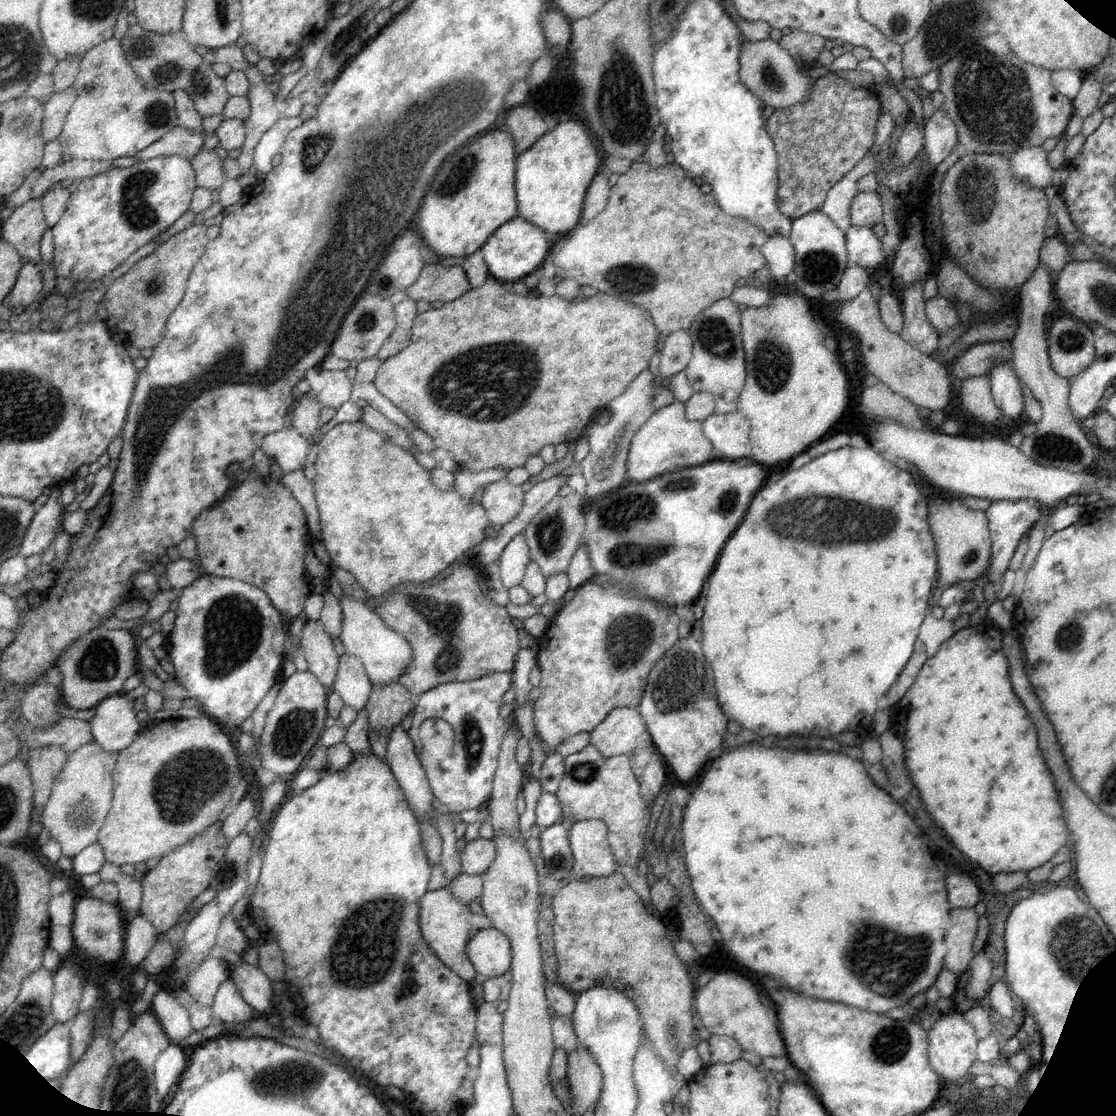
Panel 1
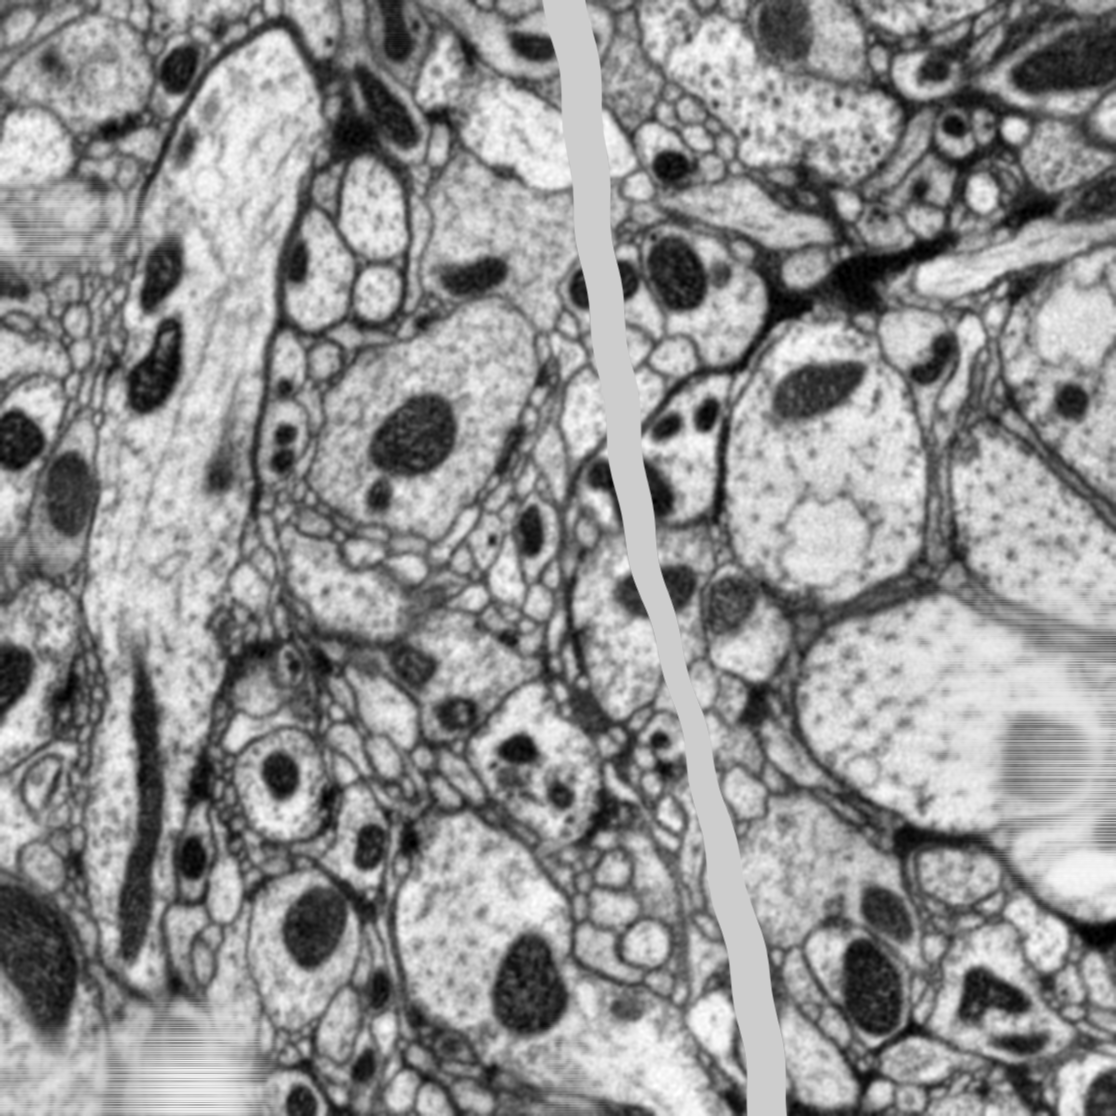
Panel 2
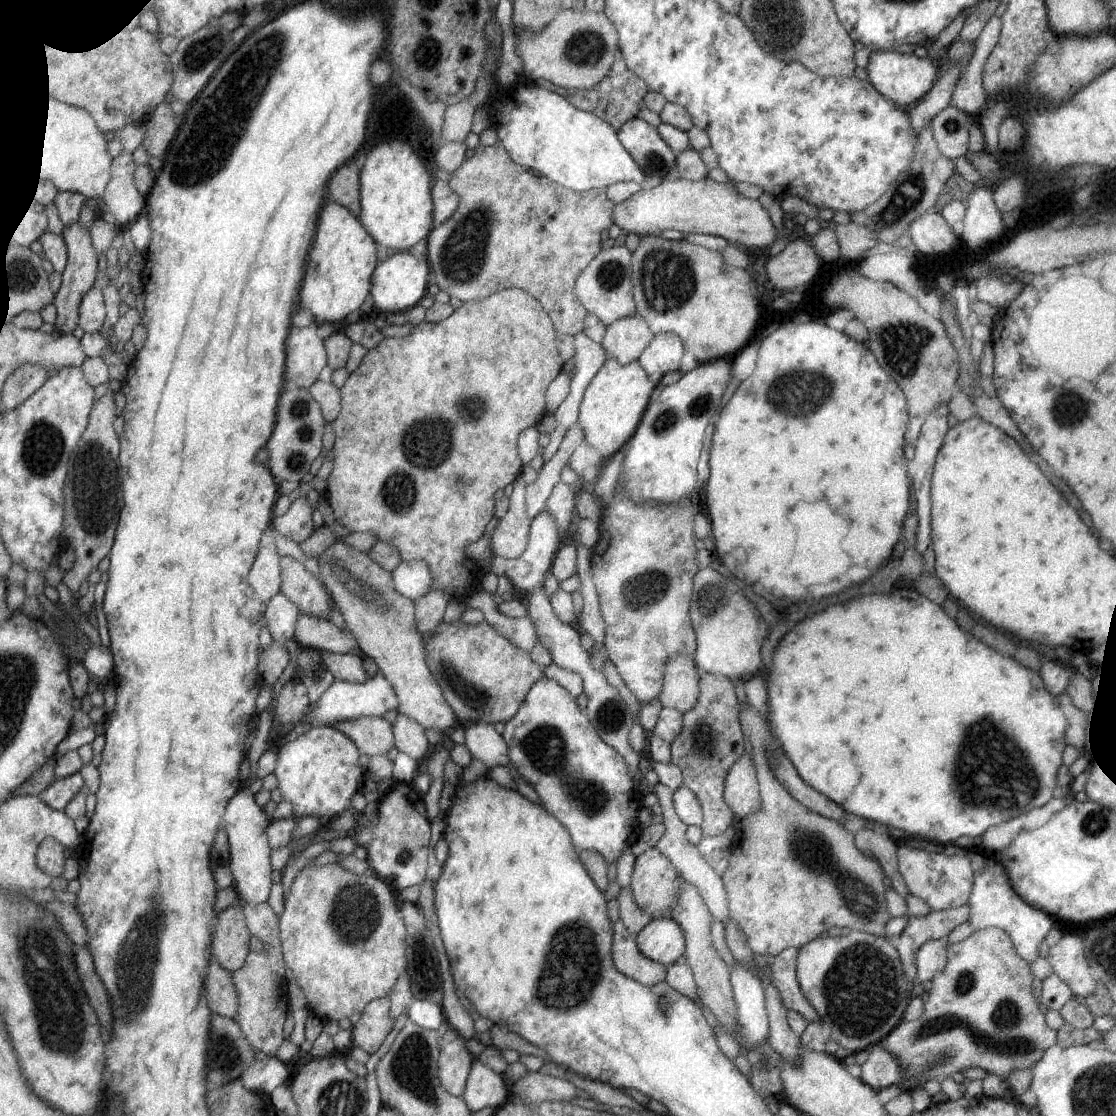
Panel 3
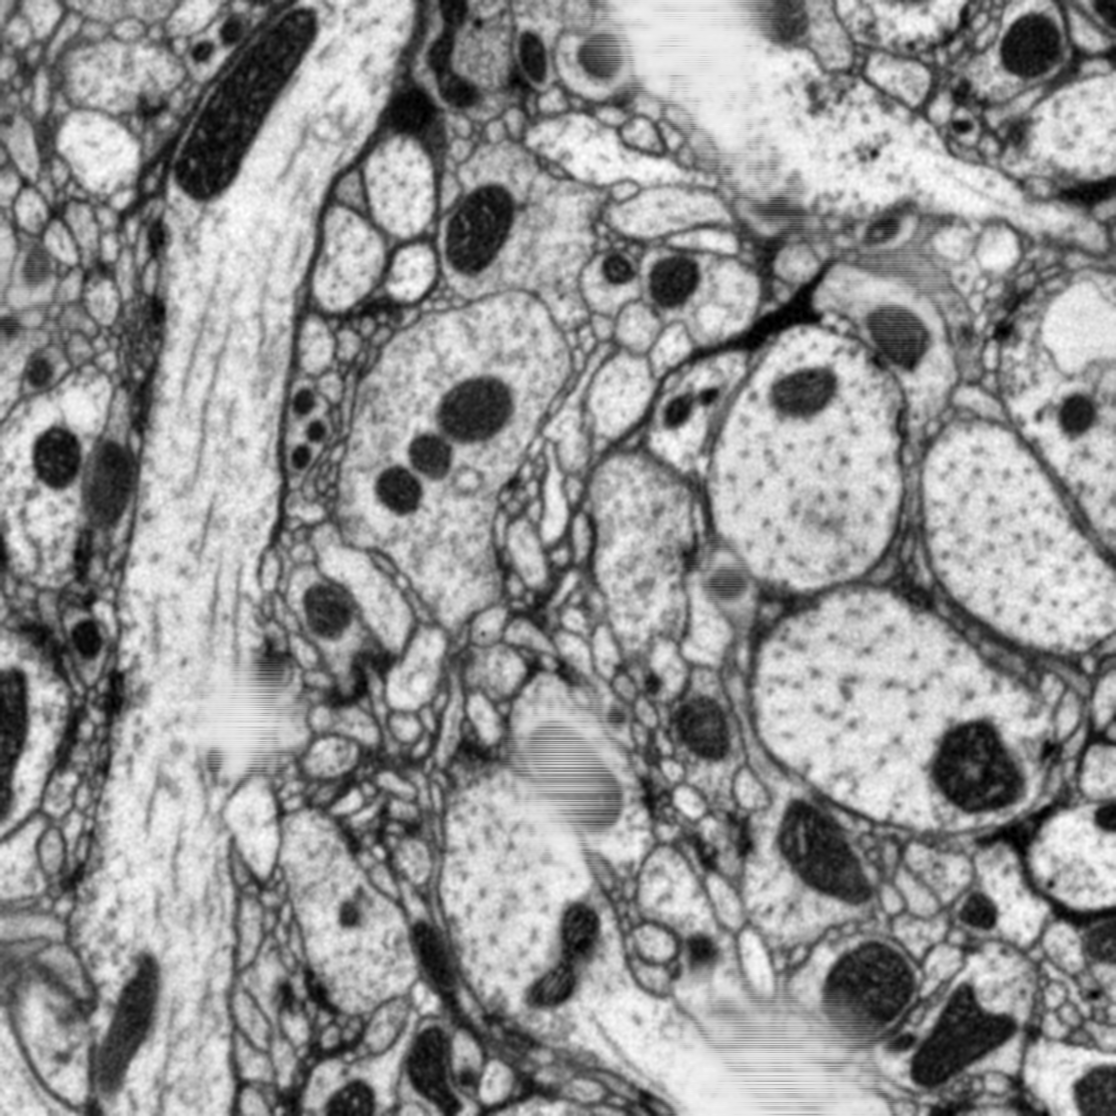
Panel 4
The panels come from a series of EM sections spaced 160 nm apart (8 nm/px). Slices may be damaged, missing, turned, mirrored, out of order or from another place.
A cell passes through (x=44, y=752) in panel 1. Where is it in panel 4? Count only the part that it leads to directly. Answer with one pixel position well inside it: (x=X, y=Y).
(x=251, y=911)

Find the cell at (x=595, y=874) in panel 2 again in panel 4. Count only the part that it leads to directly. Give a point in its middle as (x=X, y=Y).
(x=709, y=986)

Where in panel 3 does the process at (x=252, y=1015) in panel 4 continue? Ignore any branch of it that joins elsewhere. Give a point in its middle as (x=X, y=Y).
(x=222, y=994)

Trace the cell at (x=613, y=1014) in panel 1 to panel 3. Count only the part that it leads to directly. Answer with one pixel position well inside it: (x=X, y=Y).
(x=856, y=982)

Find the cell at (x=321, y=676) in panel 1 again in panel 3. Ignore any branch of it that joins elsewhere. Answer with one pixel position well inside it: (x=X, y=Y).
(x=373, y=735)

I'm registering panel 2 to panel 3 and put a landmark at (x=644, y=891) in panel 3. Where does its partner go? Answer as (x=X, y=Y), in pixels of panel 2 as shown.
(x=621, y=895)

